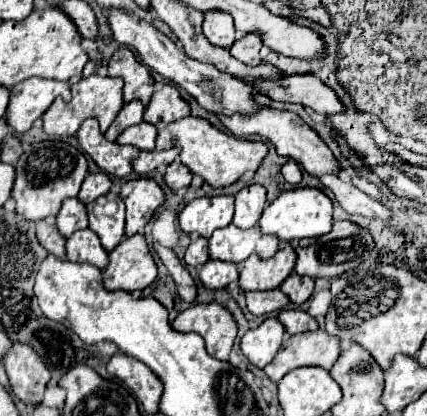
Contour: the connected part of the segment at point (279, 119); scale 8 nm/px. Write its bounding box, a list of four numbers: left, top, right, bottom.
[221,107,339,177]

